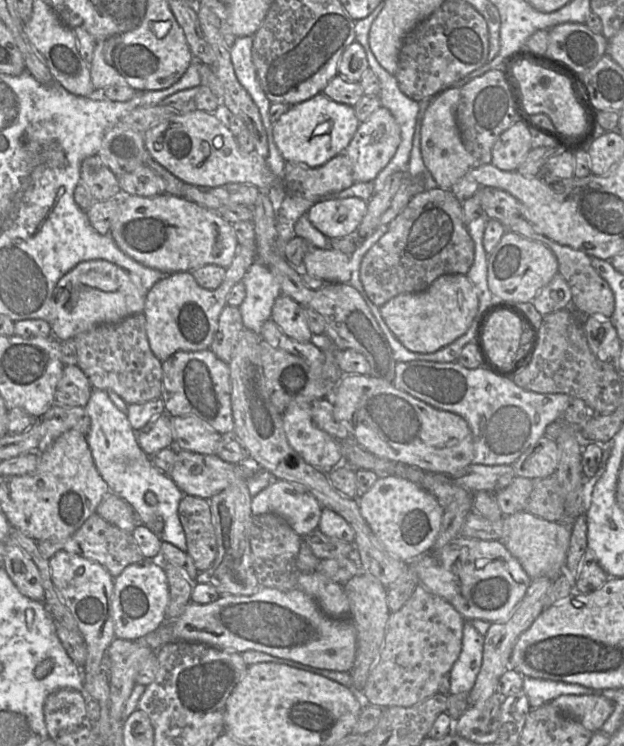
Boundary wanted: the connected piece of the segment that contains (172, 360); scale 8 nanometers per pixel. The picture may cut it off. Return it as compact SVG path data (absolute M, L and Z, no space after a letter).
M210 349L194 352L177 351L162 362L162 394L160 398L165 406L164 413L171 417L195 416L221 435L233 433L229 365L217 358Z

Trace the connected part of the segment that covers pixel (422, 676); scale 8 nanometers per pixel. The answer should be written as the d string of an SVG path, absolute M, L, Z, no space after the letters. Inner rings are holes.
M418 585L401 609L390 613L379 658L361 692L364 704L411 707L439 692L442 677L460 655L464 624L449 602Z

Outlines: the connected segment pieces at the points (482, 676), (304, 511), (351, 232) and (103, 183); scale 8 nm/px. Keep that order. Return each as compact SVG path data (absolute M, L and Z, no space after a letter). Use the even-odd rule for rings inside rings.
M539 577L532 580L524 597L506 620L496 621L484 636L482 665L477 675L475 684L469 693L469 705L484 704L495 692L501 675L510 667L510 656L513 648L523 632L542 614L544 597L546 596L553 580L547 577Z
M275 479L251 501L252 515L277 514L284 518L300 537L318 528L322 509L323 507L304 485L282 479Z
M358 197L319 200L307 215L329 239L354 236L367 212L367 205L368 201Z
M96 154L85 158L80 166L80 183L96 201L107 201L122 196L118 178Z

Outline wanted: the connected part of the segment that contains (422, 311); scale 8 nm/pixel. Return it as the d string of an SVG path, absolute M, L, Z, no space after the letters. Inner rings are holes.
M445 274L426 290L400 294L379 307L395 337L411 352L434 353L466 333L479 307L474 284L465 274Z

